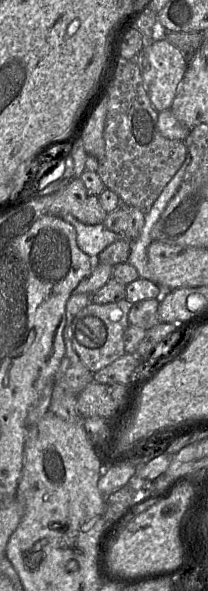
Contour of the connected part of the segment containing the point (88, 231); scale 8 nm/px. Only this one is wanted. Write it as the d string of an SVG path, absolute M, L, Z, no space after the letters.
M70 214L60 216L73 225L77 233L79 248L92 259L96 259L100 252L121 237L119 234L107 229L103 224L87 225Z

